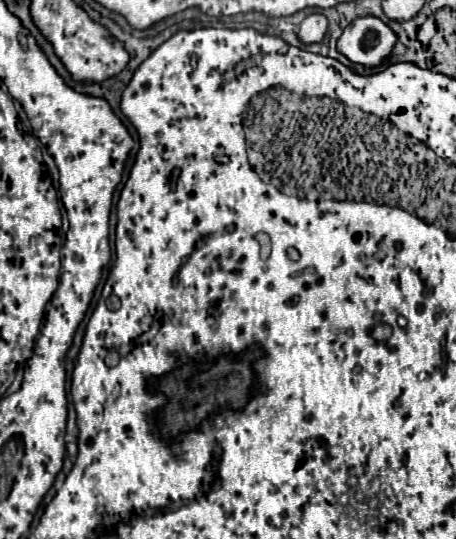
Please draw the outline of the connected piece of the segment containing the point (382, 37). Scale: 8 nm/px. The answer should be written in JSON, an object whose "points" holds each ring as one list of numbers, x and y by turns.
{"points":[[363,16,355,18,337,40,337,50,353,64,365,68,381,66,397,44,397,34,379,18]]}

